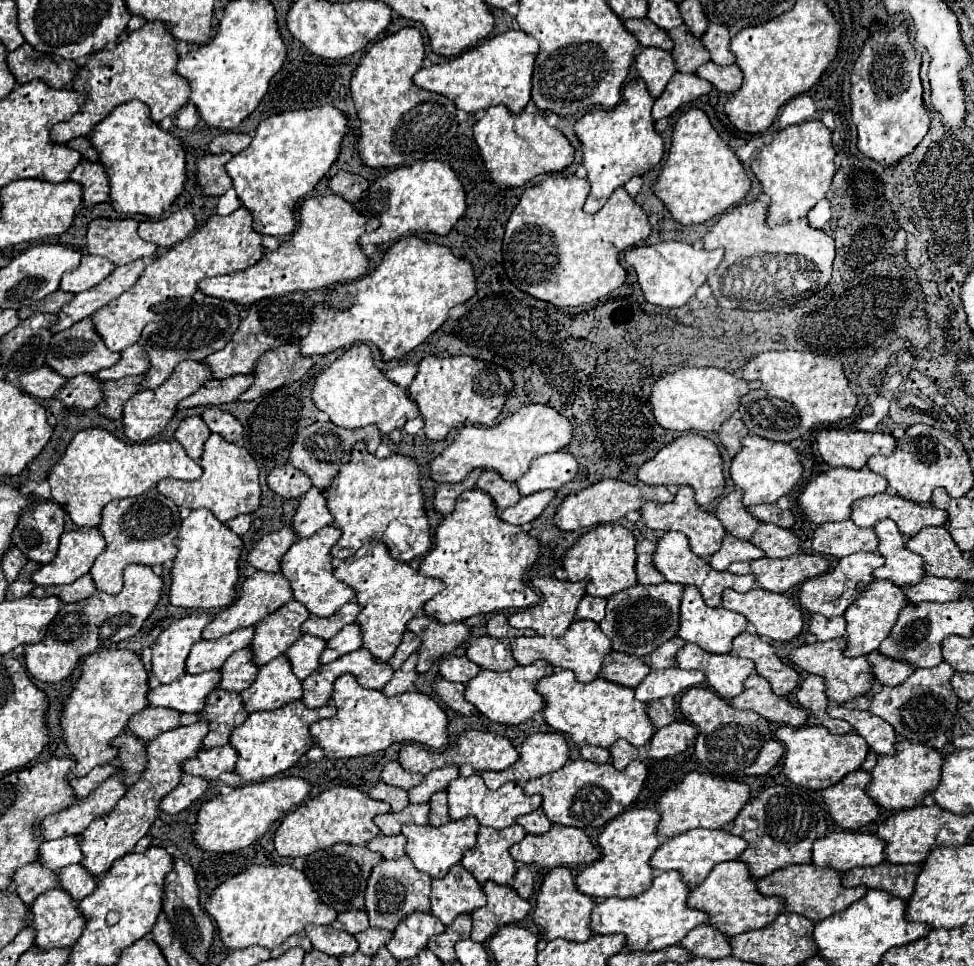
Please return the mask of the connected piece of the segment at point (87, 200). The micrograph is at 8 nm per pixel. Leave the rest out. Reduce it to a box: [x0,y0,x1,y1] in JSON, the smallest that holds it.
[70,159,108,205]

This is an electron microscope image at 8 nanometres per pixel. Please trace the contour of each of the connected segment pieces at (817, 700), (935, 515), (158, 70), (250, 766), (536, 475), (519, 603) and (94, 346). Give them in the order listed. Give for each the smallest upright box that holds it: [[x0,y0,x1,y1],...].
[[796,675,852,735],[852,495,948,537],[52,21,188,143],[230,699,336,781],[516,451,578,495],[420,491,542,623],[46,317,120,377]]

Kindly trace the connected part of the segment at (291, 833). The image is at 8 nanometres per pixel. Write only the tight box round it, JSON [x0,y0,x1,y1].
[274,787,392,857]

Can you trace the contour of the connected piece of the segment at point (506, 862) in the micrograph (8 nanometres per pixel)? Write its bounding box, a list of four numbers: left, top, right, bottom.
[462,825,526,885]

